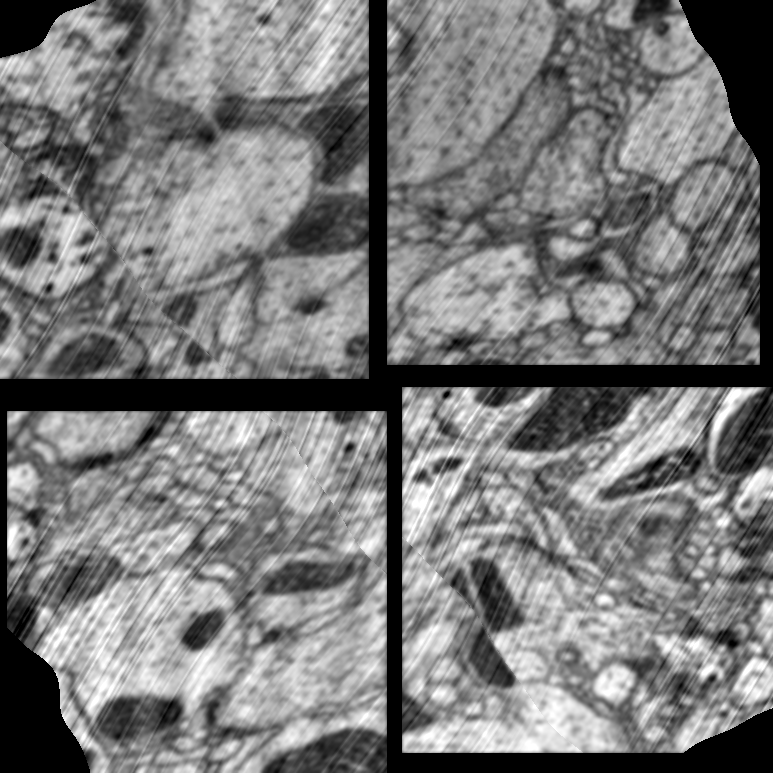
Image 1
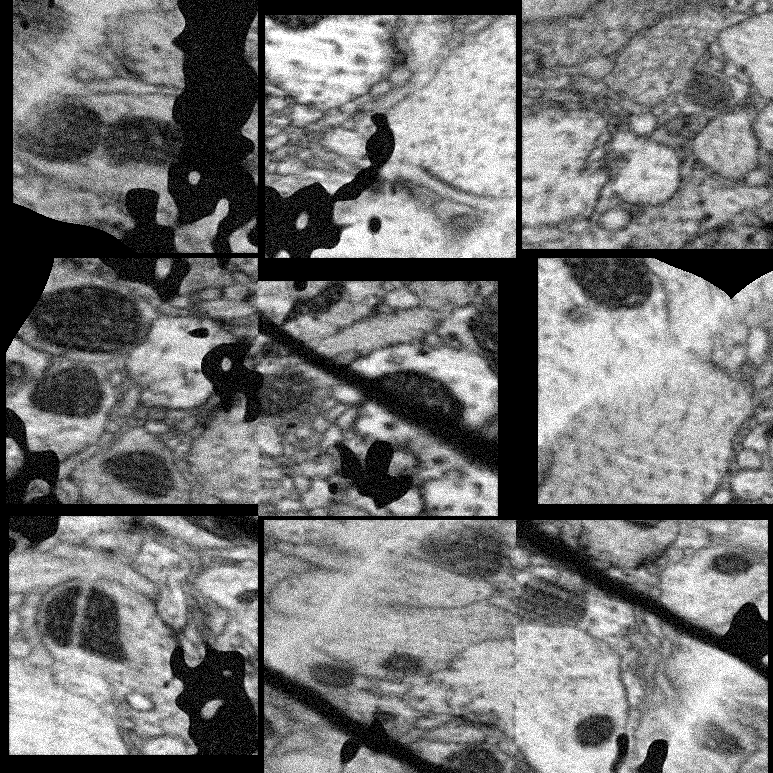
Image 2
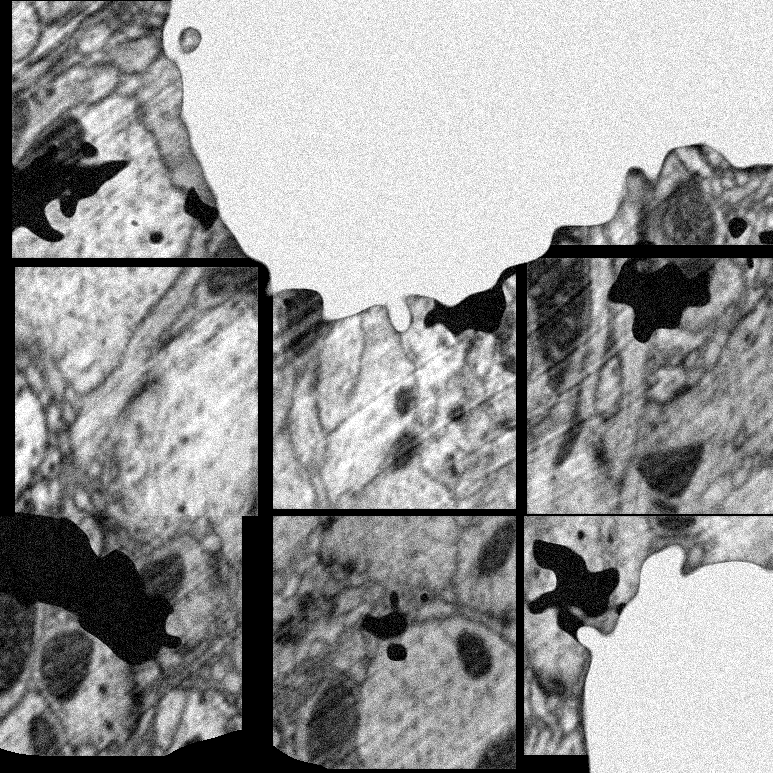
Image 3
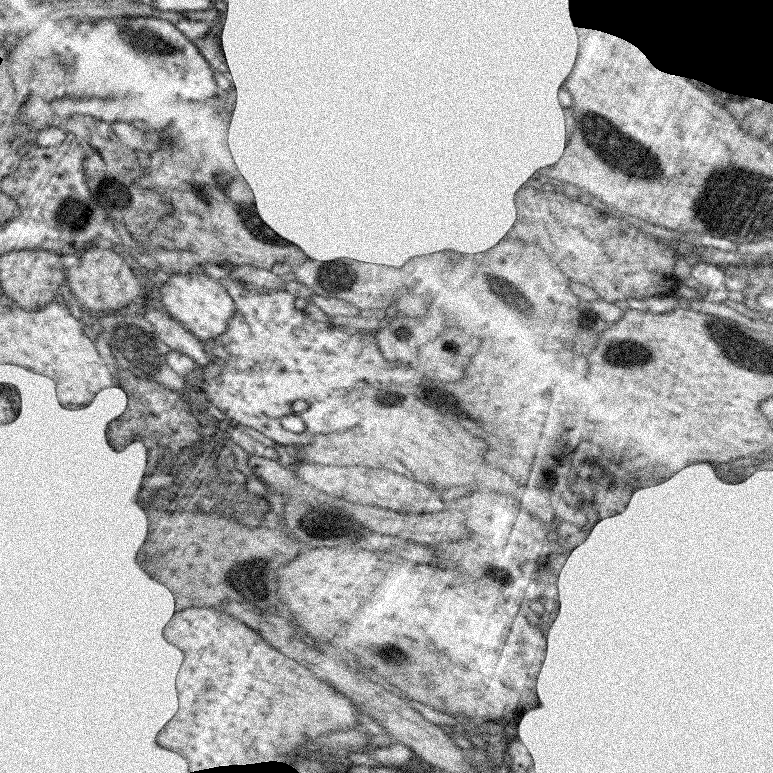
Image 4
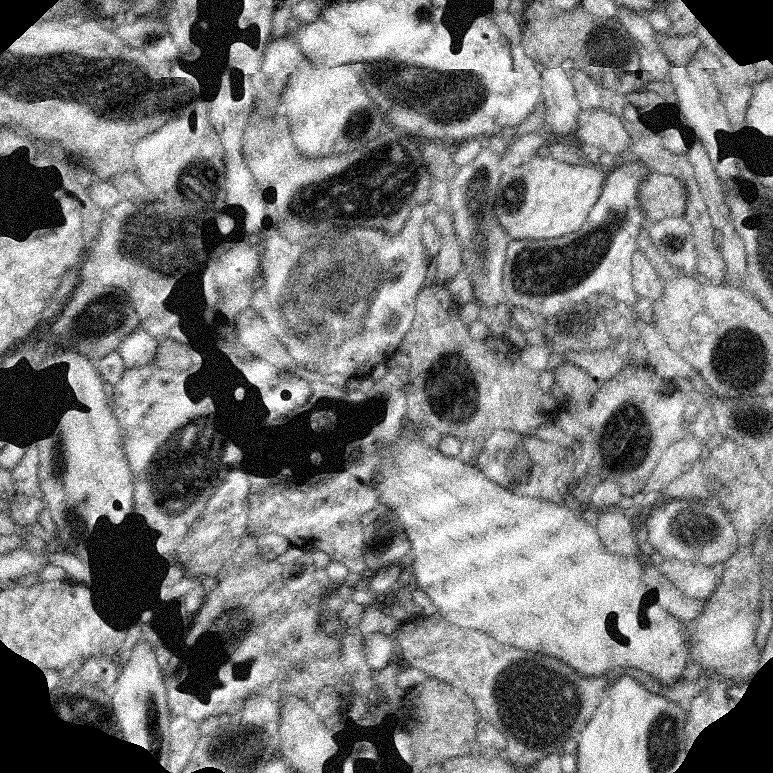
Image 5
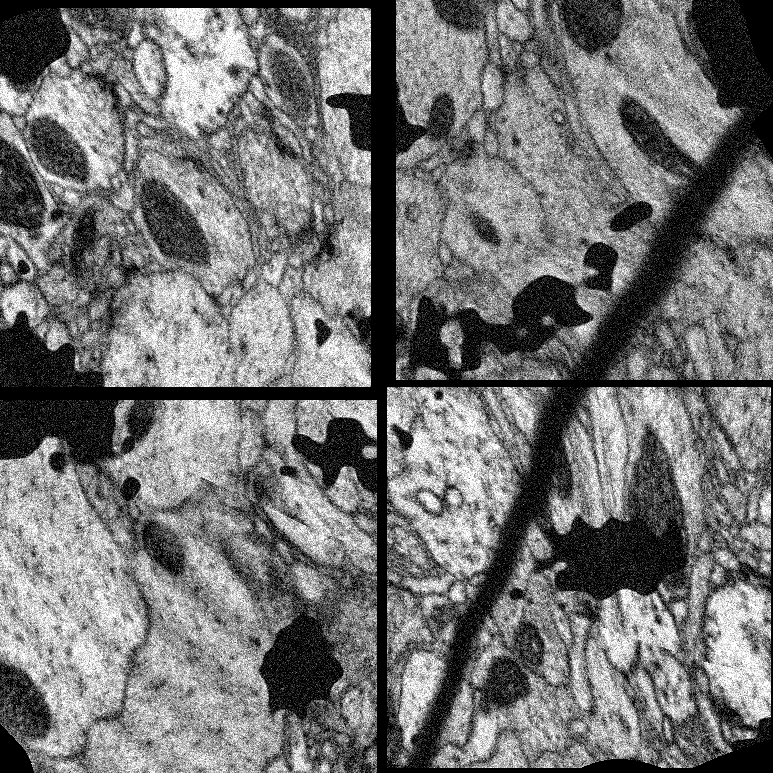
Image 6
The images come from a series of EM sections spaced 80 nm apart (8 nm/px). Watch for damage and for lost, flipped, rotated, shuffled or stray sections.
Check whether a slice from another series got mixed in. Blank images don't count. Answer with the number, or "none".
5

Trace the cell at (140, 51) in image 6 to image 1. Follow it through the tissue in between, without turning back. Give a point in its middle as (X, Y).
(16, 484)

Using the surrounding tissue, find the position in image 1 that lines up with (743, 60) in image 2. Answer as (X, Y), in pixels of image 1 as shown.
(634, 167)

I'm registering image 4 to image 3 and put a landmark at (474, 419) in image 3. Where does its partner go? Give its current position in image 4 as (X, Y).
(407, 318)

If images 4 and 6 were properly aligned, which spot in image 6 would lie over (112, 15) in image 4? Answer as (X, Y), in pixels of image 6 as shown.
(651, 663)

